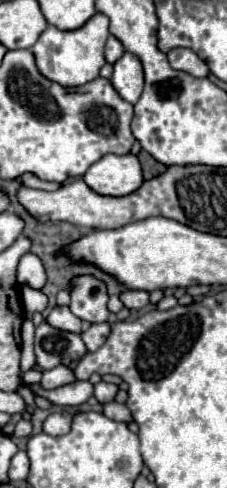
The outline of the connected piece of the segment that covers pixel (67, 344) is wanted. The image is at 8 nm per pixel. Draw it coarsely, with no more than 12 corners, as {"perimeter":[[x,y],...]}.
{"perimeter":[[35,329],[41,369],[73,367],[87,347],[77,333]]}

